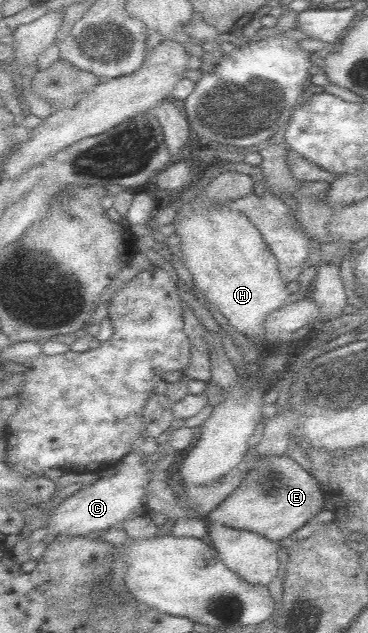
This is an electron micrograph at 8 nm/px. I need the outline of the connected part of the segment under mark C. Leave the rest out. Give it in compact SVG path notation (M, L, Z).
M129 452L113 465L116 467L116 474L109 478L100 477L94 484L83 486L78 492L53 507L47 524L51 536L80 536L96 530L102 532L121 526L122 522L131 518L134 512L146 503L146 486L157 474L151 470L153 463L146 458L146 455L139 452Z

